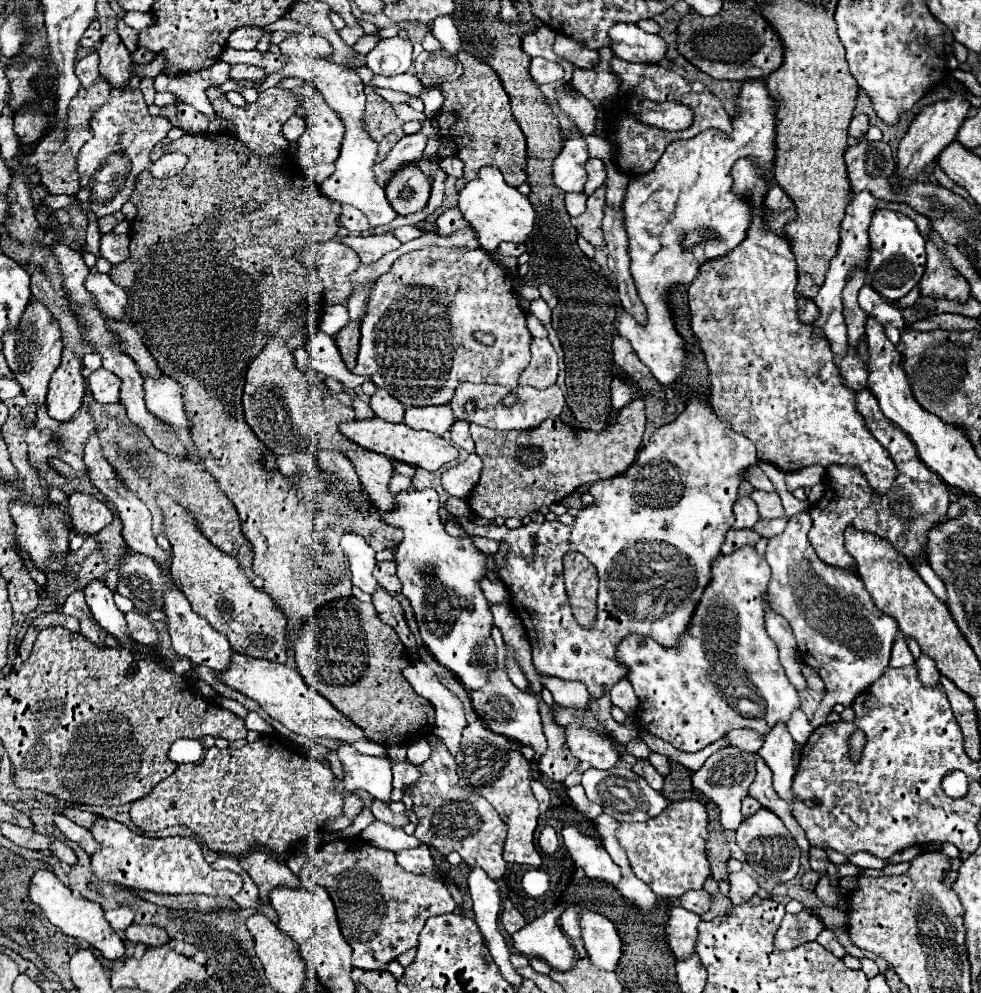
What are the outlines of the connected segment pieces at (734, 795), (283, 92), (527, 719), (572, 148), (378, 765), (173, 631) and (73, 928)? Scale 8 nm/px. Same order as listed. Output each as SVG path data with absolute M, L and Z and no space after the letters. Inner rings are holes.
M727 746L717 750L715 754L711 754L705 764L693 774L693 786L697 790L701 790L707 798L711 798L717 806L719 806L719 816L721 816L721 824L725 830L737 830L739 822L743 820L741 814L741 800L747 796L747 790L753 782L755 776L755 760L753 754L749 752L741 752L739 748Z
M209 86L207 88L207 98L215 110L217 116L225 118L235 134L239 136L239 140L243 140L251 152L257 152L257 154L273 154L277 150L283 150L289 146L289 142L285 140L283 132L281 132L281 126L287 122L287 118L291 114L295 114L295 110L299 108L301 100L299 96L293 92L293 90L287 90L287 88L281 88L281 86L273 86L273 88L267 88L263 92L259 92L259 98L257 102L253 104L245 104L245 106L233 106L225 94L221 92L219 86Z
M505 670L493 672L489 676L489 684L477 692L471 692L471 702L475 712L481 716L481 722L503 736L509 736L521 744L529 744L537 754L543 754L547 750L547 738L543 734L541 714L539 714L539 698L531 692L521 692L513 686L513 682L507 678Z
M583 136L567 140L553 162L553 180L563 192L581 192L587 180L585 162L589 160Z
M343 744L337 750L337 756L345 770L345 792L355 790L367 790L377 800L389 802L391 800L391 766L387 758L375 758L375 756L363 756L353 746Z
M171 588L171 592L165 594L165 608L163 612L167 614L169 618L169 636L171 636L171 642L173 642L173 650L181 656L187 656L191 658L193 664L203 664L203 666L209 666L213 670L227 670L229 664L231 664L231 646L229 646L229 640L225 634L217 632L205 618L201 618L199 614L195 614L191 610L191 604L189 600L183 596L183 592L179 588Z
M37 870L31 878L31 890L29 898L43 910L43 914L67 936L87 940L91 946L95 946L105 958L117 960L125 952L125 942L119 938L119 934L111 928L111 924L105 920L105 912L97 902L89 902L81 896L73 896L73 892L53 874L53 870Z

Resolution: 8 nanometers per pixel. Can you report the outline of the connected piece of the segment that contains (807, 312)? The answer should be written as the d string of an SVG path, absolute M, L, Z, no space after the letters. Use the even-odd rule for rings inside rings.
M799 296L799 308L801 308L801 320L805 320L807 324L811 324L813 320L817 320L821 316L821 310L817 308L817 304L811 298Z

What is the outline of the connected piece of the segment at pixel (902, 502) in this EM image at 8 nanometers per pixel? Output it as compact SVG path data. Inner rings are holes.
M871 390L857 392L857 410L863 414L867 428L871 434L889 450L891 458L895 460L895 466L899 470L895 484L885 496L877 496L861 470L851 466L833 466L827 470L827 492L819 500L819 504L811 506L811 518L813 528L809 532L809 542L815 548L817 556L831 564L841 568L855 570L855 560L847 554L843 544L843 532L849 524L853 524L861 532L873 532L883 538L887 538L905 558L913 560L915 554L925 556L925 544L927 544L927 530L933 528L933 524L945 522L945 512L949 506L949 490L947 484L931 472L925 464L921 464L921 458L915 452L915 444L905 436L897 424L893 424L879 408L877 398Z

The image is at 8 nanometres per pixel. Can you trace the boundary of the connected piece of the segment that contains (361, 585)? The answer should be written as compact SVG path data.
M355 532L343 534L341 546L345 554L349 554L349 570L351 570L353 584L367 594L375 594L375 590L379 588L377 578L373 576L373 570L377 566L375 550L363 540L363 536Z

